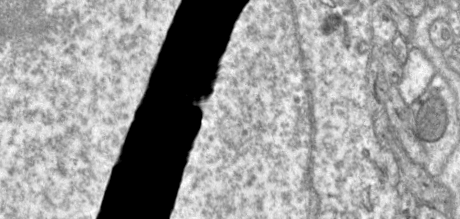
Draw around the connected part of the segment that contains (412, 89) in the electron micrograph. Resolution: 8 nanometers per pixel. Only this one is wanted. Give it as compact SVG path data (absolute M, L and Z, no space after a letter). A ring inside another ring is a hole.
M410 47L407 60L403 64L403 76L397 84L398 91L407 106L423 94L435 73L435 67L423 51Z

